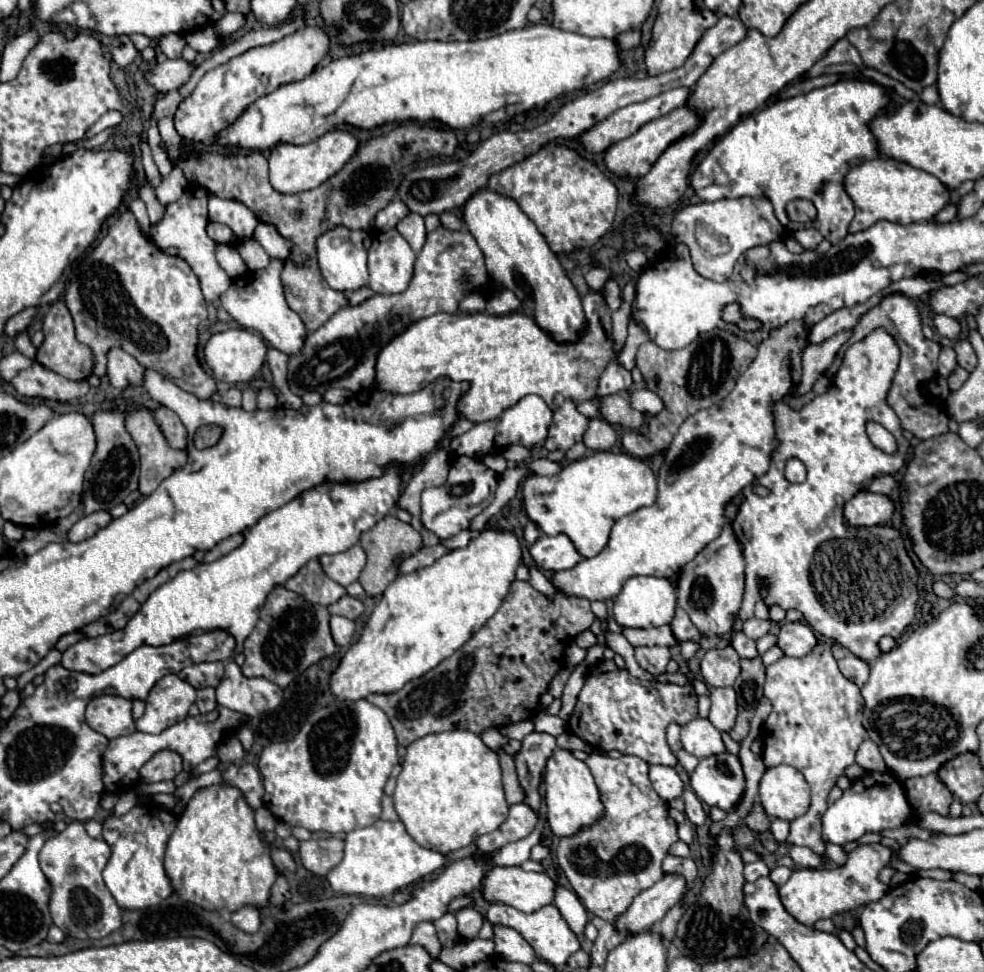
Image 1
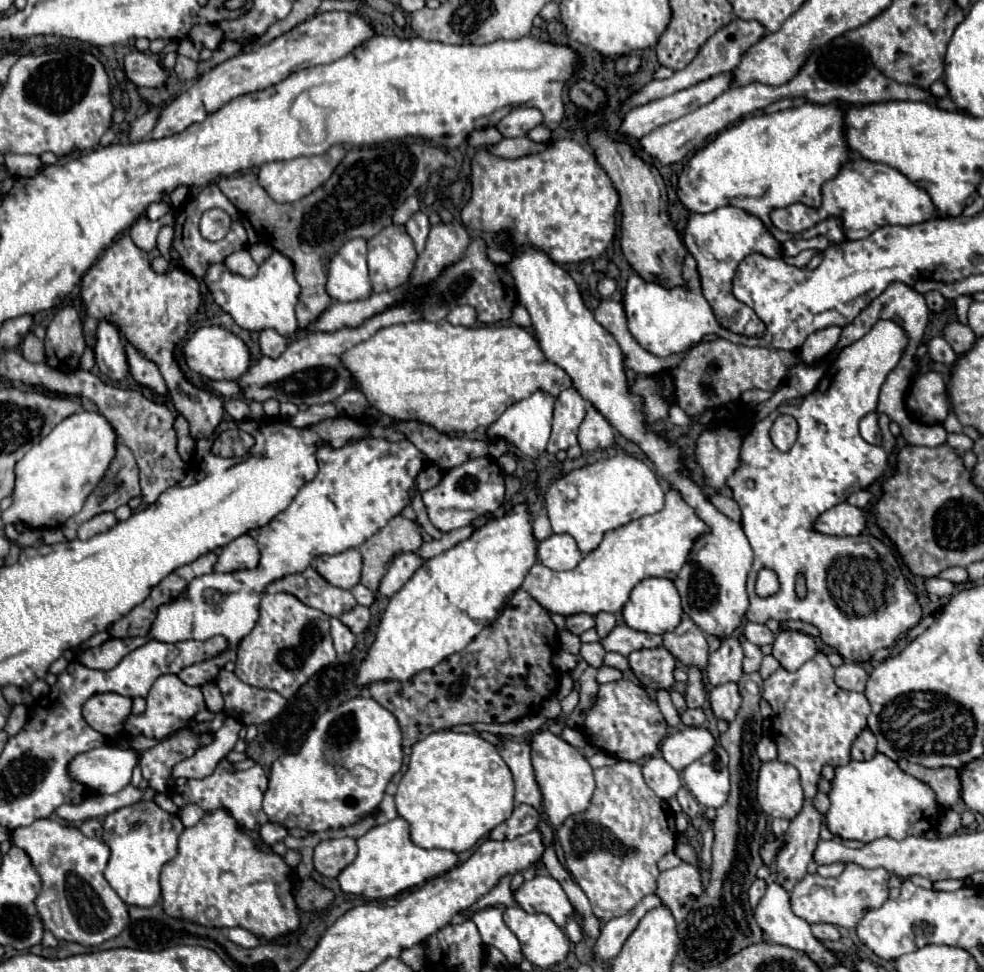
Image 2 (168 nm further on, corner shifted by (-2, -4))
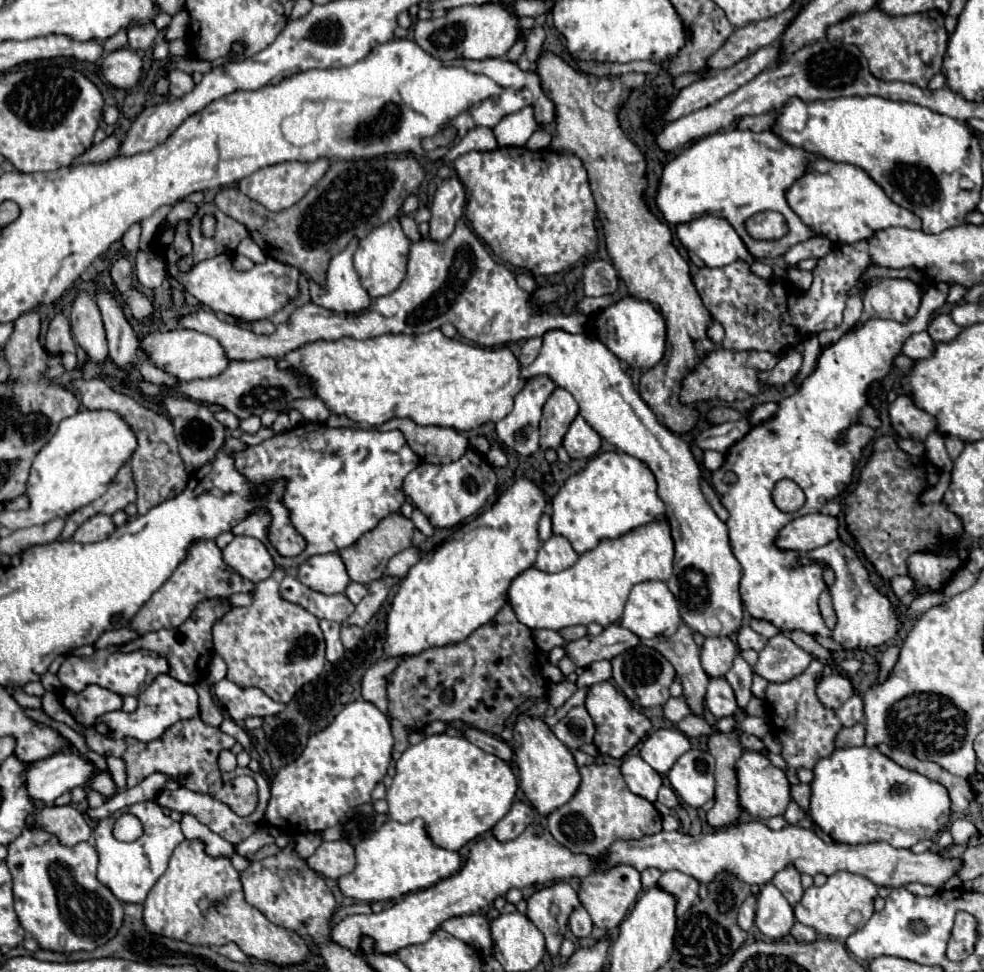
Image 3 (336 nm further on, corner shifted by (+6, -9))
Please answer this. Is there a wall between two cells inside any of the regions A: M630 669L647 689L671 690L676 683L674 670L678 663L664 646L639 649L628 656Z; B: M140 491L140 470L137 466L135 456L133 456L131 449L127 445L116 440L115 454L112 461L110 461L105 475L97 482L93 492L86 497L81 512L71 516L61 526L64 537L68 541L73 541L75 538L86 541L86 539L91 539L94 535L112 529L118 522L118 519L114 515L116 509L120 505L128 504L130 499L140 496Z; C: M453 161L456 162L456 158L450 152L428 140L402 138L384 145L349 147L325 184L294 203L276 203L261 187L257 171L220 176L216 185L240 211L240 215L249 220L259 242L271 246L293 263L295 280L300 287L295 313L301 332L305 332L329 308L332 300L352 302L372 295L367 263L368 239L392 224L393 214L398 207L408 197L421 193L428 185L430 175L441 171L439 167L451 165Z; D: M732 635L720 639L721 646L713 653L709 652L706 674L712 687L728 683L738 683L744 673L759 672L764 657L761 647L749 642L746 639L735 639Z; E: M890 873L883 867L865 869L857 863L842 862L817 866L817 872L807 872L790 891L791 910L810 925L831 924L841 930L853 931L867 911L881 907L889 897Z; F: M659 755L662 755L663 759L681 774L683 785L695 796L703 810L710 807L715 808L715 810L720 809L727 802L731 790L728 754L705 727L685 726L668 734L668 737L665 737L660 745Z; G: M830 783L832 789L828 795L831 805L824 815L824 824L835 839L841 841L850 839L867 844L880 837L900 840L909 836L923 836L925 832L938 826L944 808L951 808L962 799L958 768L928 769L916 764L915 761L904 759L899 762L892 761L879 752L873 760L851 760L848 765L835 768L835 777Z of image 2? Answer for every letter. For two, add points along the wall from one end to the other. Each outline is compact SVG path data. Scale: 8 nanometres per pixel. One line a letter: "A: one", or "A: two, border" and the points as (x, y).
A: one
B: two, border (113, 512), (101, 512), (86, 520), (77, 529), (77, 537)
C: two, border (367, 240), (361, 237), (350, 238), (330, 258), (325, 290), (332, 299)
D: two, border (741, 639), (739, 642), (743, 652), (741, 668), (744, 672)
E: two, border (846, 864), (837, 876), (823, 876), (816, 873)
F: two, border (716, 742), (707, 752), (691, 762), (681, 774)
G: two, border (898, 762), (897, 765), (904, 772), (921, 780), (933, 791), (936, 803), (942, 809)

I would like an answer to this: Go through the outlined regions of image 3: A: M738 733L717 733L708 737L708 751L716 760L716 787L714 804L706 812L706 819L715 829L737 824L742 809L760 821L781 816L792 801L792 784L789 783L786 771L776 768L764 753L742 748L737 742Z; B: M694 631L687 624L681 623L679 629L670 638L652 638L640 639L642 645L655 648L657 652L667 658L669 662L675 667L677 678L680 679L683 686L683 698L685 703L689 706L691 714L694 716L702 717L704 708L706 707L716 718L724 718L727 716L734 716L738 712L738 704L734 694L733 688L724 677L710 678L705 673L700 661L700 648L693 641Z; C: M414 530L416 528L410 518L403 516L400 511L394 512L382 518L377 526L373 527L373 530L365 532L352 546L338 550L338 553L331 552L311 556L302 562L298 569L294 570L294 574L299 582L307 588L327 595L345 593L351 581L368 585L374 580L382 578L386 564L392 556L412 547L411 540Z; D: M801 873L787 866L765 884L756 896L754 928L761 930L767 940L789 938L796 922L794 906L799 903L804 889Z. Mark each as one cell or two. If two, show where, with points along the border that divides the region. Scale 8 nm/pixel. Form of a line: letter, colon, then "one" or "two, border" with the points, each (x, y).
A: two, border (746, 750), (736, 760), (734, 766), (736, 790), (741, 809)
B: two, border (710, 678), (703, 698), (704, 707)
C: two, border (338, 553), (346, 573), (352, 580)
D: two, border (771, 881), (781, 894), (793, 907)

